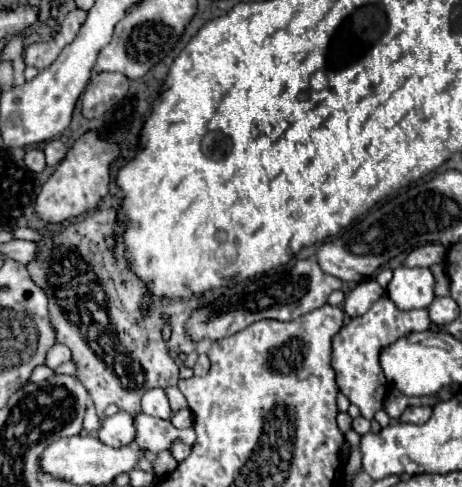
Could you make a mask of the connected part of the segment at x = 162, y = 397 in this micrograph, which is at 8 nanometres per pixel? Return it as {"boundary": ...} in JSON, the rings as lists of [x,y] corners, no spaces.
{"boundary":[[[152,388],[152,390],[148,390],[148,392],[142,396],[142,412],[148,414],[148,416],[164,418],[164,420],[170,418],[172,410],[170,410],[168,398],[166,398],[166,394],[164,394],[162,388]]]}

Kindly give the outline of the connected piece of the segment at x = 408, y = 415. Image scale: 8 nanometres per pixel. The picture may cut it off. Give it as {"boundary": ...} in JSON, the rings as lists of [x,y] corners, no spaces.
{"boundary":[[[416,406],[416,408],[406,408],[400,416],[402,422],[412,422],[412,424],[424,424],[432,416],[430,406]]]}

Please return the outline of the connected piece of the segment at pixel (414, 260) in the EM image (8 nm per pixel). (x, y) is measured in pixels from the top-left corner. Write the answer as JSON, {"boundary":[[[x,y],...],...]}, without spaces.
{"boundary":[[[426,244],[420,246],[416,250],[412,250],[404,264],[406,266],[432,266],[432,264],[440,264],[446,260],[446,248],[442,244]]]}

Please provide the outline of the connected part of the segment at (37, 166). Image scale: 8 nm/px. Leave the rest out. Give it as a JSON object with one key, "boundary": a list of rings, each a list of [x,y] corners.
{"boundary":[[[30,148],[28,152],[26,152],[26,166],[28,166],[28,170],[32,170],[32,172],[44,172],[44,168],[46,168],[46,162],[44,162],[44,152],[40,150],[40,148]]]}

